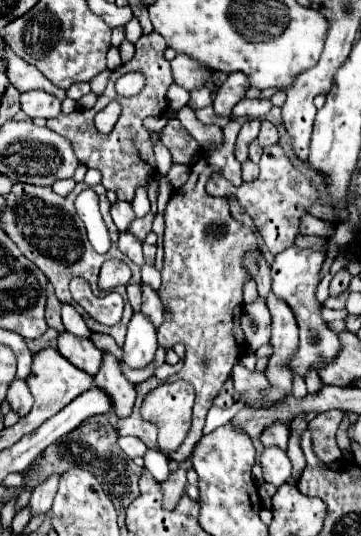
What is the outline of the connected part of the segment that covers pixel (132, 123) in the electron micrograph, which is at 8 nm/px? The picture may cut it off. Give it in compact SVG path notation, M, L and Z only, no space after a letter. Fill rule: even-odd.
M152 31L148 35L144 33L136 41L136 55L128 63L120 65L118 69L114 69L110 73L108 87L98 97L98 101L96 101L96 105L92 109L76 109L76 111L72 111L68 115L60 113L58 117L54 117L54 119L50 119L46 123L52 131L56 131L56 133L64 135L66 139L70 139L78 161L88 165L88 167L92 167L92 169L98 169L102 173L102 185L106 189L112 189L118 195L118 199L124 199L124 201L132 201L136 187L138 185L148 185L148 181L156 173L154 151L152 151L152 145L150 145L150 131L144 129L142 121L148 115L162 115L166 111L166 107L168 107L166 89L172 85L172 71L170 71L170 63L164 59L164 51L166 51L166 41L162 39L162 35L158 35L156 31ZM128 71L142 71L146 75L146 85L138 95L124 99L114 91L114 81L120 75L128 73ZM112 99L116 99L122 105L120 119L118 119L118 123L114 125L114 129L110 133L100 133L94 127L94 115L100 109L104 109ZM138 163L148 163L152 167L134 167Z

